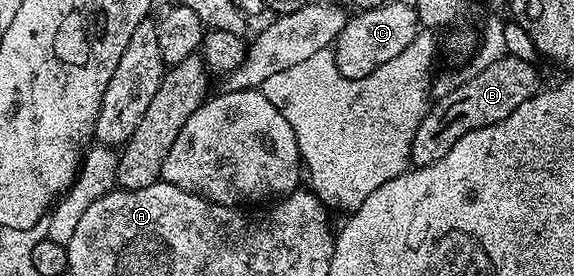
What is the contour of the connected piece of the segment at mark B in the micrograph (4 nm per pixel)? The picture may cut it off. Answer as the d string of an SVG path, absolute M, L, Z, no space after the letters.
M514 54L502 60L494 60L490 68L482 68L482 72L454 88L454 92L435 99L429 105L422 124L418 124L418 132L414 132L411 165L429 166L442 160L442 156L446 156L456 141L466 136L466 132L474 132L483 126L498 124L498 120L506 120L510 112L539 93L541 86L540 76L530 61Z

